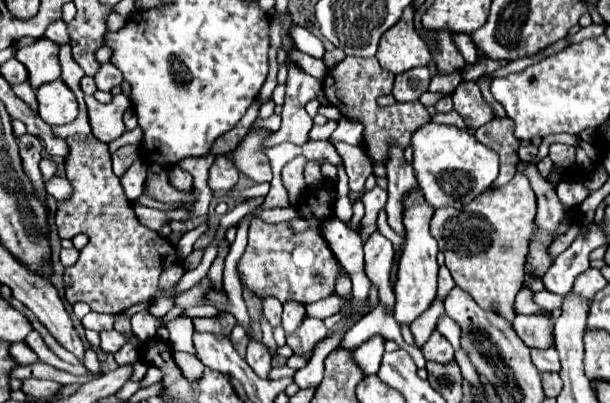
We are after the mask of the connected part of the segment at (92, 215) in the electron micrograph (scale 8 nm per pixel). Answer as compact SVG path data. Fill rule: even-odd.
M60 44L60 66L62 66L60 78L74 92L80 104L80 112L74 122L52 128L54 136L62 138L68 144L68 156L64 158L64 164L66 164L66 178L74 186L72 198L58 204L56 226L60 238L74 238L78 232L84 232L90 238L90 242L80 250L78 262L66 268L64 272L66 300L70 304L86 302L94 312L106 312L106 314L120 314L134 304L140 302L154 304L156 300L168 296L174 296L174 306L182 310L206 304L206 294L216 290L208 276L184 292L176 292L176 288L168 288L168 290L160 288L158 282L160 274L166 268L180 264L178 250L174 244L170 244L168 238L160 236L158 232L138 222L130 206L130 200L124 196L118 176L112 172L108 144L102 144L98 142L98 138L92 136L84 94L82 88L78 86L84 72L74 62L70 44Z

